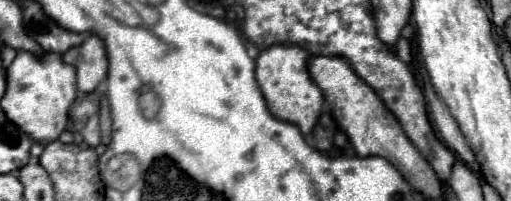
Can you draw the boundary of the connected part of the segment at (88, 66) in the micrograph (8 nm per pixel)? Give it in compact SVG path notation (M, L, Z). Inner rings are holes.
M96 35L88 37L82 45L66 51L62 59L76 67L78 89L82 93L90 93L108 71L108 55L106 55L104 41Z

